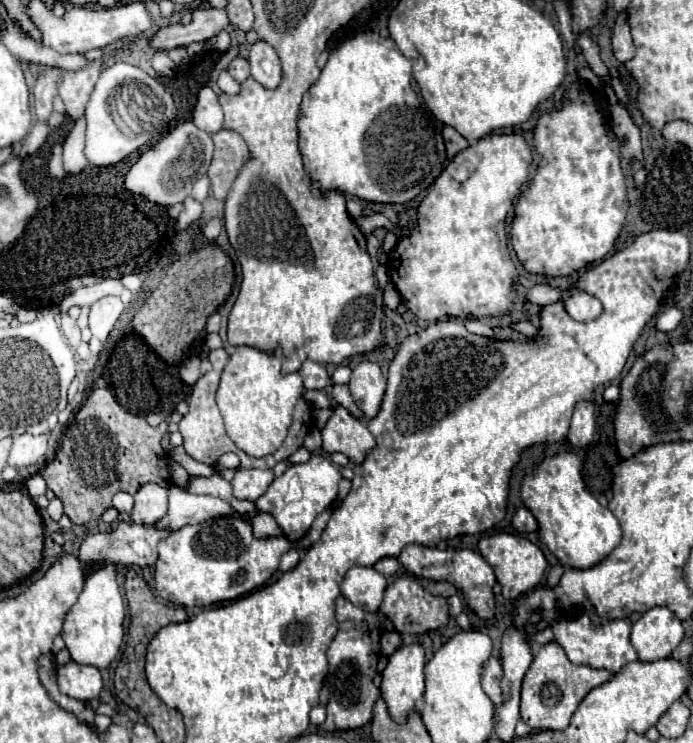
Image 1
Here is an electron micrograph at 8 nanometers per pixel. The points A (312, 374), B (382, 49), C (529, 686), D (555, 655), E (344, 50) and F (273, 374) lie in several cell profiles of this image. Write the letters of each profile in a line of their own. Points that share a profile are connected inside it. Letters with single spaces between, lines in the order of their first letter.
A
B E
C D
F

